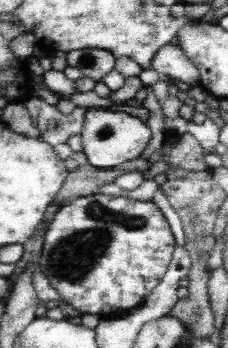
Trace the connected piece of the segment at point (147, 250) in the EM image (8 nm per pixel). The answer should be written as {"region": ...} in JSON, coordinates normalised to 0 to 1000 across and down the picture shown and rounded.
{"region":[[[425,555],[412,560],[329,569],[268,592],[259,606],[246,606],[232,635],[215,644],[193,681],[175,733],[180,744],[167,756],[167,767],[206,793],[224,825],[250,830],[272,865],[303,871],[303,876],[320,888],[333,888],[338,897],[469,911],[491,899],[531,891],[570,891],[601,882],[645,853],[645,848],[662,842],[662,833],[702,810],[711,790],[741,767],[763,710],[768,690],[750,655],[741,655],[741,644],[706,603],[697,603],[671,580],[592,580],[557,575],[531,563],[447,560],[443,555]]]}

